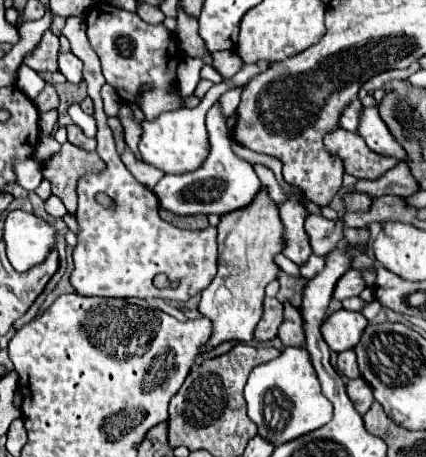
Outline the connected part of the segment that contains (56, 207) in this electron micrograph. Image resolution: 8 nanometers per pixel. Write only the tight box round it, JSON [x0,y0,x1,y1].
[45,196,67,218]

